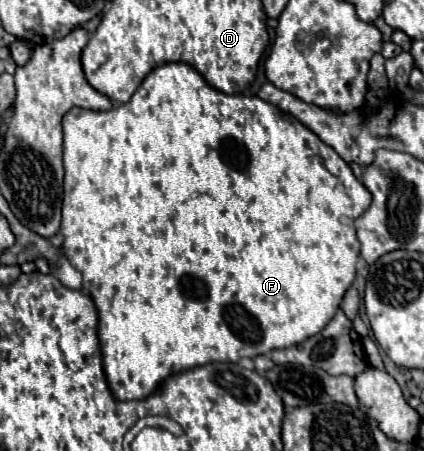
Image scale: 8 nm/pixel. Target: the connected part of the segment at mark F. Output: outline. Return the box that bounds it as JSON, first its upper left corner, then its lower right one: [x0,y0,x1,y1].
[60,63,372,401]

